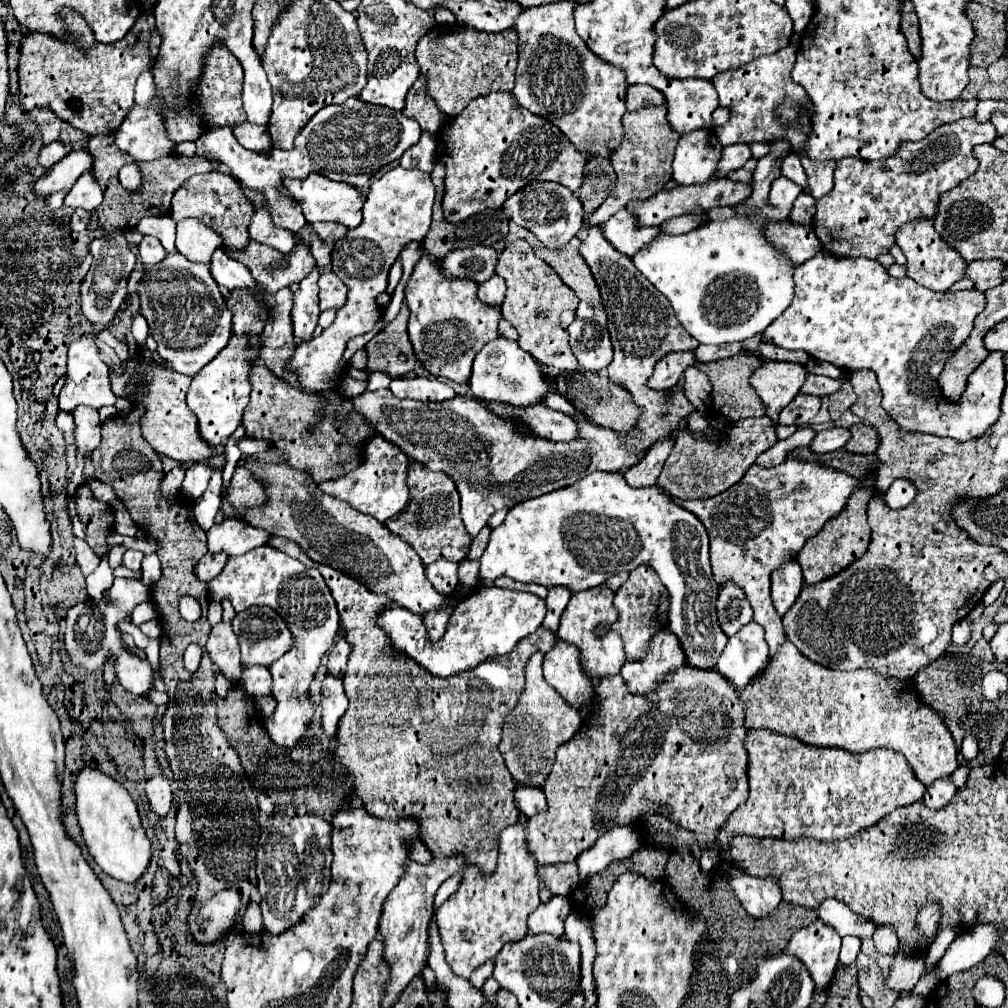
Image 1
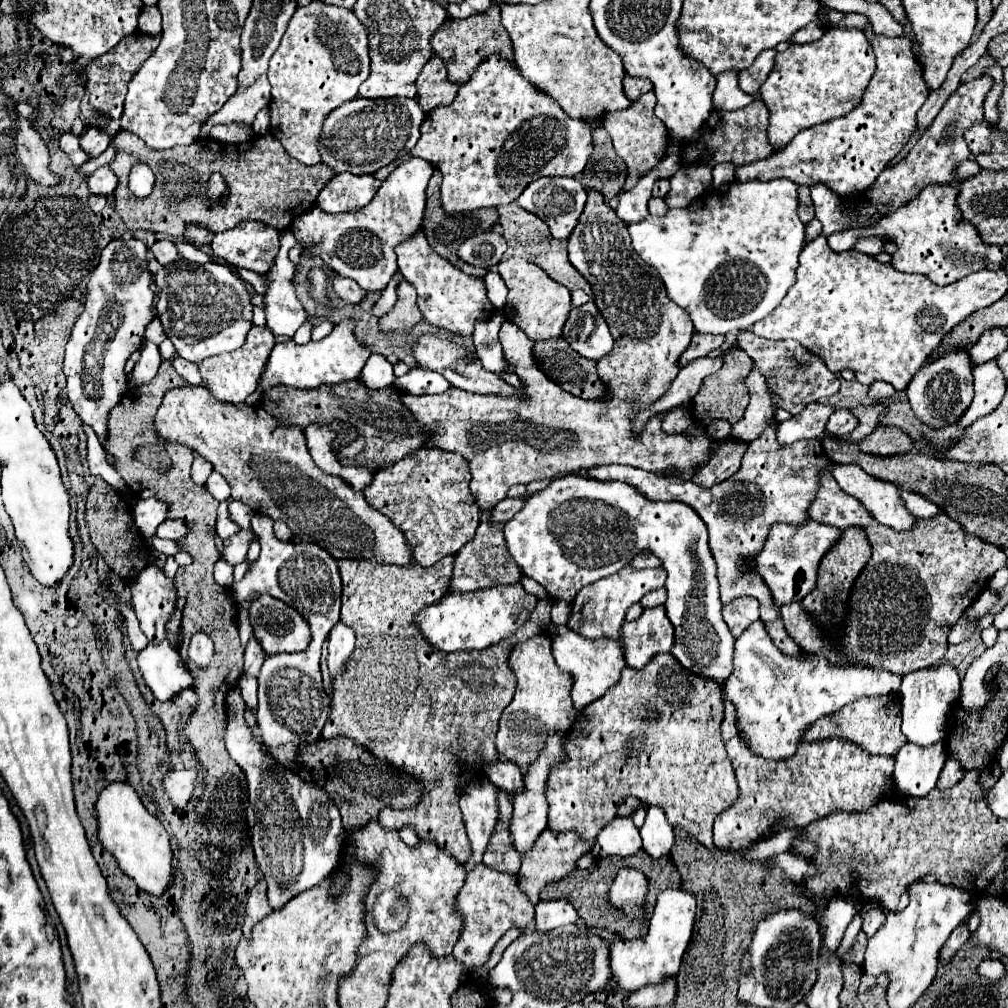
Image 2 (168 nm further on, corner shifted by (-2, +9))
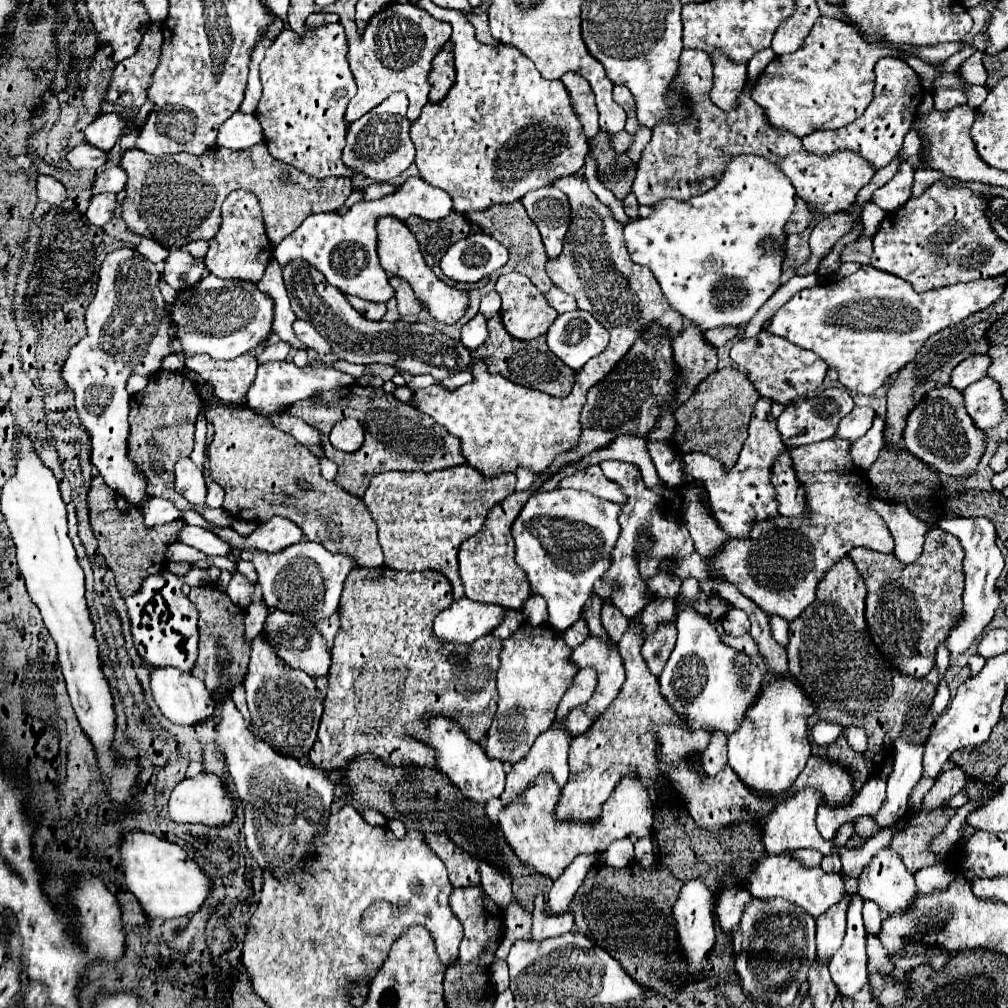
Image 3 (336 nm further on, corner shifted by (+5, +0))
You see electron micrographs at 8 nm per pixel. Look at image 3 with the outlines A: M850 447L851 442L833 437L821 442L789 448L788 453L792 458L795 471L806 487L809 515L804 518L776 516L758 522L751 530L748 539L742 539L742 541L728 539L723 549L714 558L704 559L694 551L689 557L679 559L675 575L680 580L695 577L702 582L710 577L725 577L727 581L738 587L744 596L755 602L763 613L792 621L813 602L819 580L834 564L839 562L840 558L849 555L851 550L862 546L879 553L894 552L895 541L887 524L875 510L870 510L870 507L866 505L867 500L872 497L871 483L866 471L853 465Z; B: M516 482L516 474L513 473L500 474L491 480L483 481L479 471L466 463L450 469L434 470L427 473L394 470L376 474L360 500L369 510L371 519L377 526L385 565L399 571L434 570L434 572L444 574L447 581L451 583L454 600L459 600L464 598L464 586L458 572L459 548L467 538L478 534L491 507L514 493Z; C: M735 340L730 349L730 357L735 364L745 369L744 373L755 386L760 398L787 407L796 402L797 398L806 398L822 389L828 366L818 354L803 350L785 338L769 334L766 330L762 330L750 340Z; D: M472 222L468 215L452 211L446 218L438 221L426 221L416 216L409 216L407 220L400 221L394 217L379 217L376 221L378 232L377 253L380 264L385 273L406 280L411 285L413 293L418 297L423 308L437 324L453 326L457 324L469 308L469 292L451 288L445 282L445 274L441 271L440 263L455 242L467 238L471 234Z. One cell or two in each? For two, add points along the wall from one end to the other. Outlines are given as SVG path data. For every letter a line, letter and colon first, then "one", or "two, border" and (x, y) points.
A: one
B: one
C: one
D: two, border (404, 221), (406, 227), (414, 236), (426, 265), (440, 280)

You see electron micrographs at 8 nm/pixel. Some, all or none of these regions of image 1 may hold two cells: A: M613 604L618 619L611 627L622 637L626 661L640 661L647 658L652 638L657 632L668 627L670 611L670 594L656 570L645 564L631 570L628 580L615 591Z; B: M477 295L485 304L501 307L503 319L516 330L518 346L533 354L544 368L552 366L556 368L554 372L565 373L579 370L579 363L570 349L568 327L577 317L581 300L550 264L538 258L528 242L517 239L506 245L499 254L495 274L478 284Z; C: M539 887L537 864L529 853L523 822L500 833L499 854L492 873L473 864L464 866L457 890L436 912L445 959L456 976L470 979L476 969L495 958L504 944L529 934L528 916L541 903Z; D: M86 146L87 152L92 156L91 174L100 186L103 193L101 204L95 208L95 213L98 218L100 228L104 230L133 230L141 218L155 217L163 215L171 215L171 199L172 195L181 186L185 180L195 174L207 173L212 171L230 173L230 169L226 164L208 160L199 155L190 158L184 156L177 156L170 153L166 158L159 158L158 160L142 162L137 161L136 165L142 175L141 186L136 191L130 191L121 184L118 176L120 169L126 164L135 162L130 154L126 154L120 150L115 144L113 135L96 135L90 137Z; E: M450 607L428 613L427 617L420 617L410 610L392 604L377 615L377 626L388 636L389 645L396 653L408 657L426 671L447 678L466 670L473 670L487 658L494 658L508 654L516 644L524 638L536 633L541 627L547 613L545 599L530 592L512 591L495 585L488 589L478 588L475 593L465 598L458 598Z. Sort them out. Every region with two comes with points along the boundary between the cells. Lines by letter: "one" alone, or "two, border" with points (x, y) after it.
A: one
B: two, border (495, 274), (497, 273), (505, 281), (501, 306)
C: one
D: one
E: two, border (456, 602), (451, 608), (444, 635), (437, 641), (432, 641), (427, 636), (423, 617)

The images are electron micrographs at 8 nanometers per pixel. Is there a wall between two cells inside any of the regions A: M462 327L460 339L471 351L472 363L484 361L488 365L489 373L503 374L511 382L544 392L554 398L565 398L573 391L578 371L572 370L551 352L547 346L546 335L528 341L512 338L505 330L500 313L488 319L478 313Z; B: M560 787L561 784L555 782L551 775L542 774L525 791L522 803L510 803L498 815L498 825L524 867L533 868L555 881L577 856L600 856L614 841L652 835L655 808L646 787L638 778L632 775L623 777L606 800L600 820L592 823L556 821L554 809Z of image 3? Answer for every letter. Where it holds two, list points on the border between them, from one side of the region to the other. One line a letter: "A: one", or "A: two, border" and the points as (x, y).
A: two, border (487, 319), (487, 337), (482, 344), (471, 351)
B: one

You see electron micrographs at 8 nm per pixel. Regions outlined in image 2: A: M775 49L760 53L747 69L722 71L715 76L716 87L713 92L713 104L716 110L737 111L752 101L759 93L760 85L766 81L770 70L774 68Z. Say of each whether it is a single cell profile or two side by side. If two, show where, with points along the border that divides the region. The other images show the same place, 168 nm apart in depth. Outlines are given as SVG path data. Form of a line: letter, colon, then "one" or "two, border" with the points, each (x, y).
A: two, border (739, 72), (737, 76), (738, 85), (753, 96)

